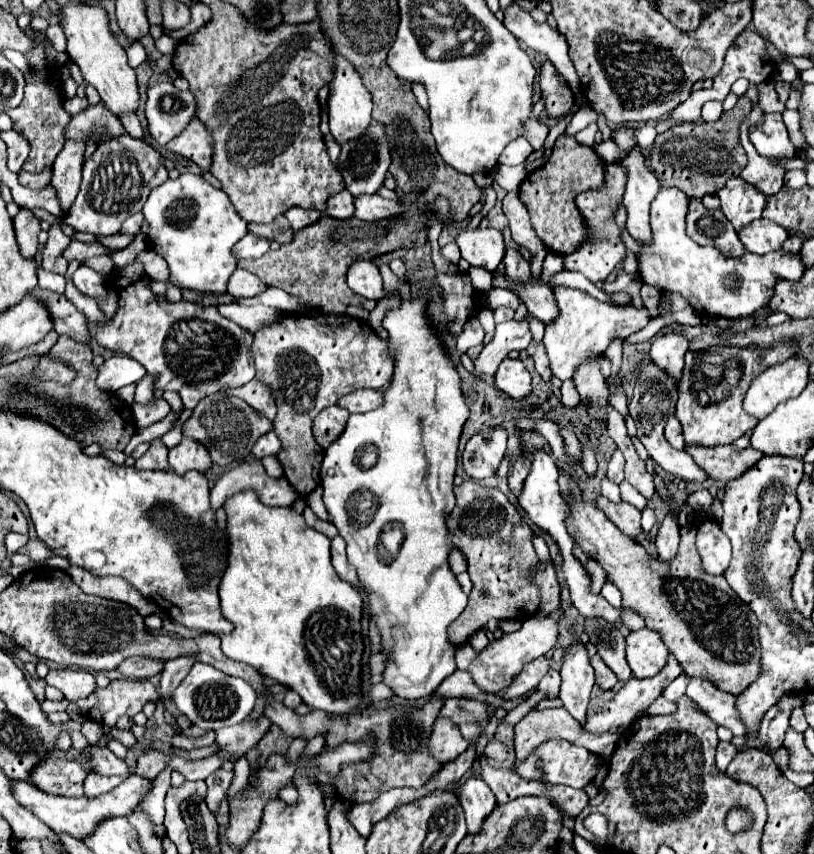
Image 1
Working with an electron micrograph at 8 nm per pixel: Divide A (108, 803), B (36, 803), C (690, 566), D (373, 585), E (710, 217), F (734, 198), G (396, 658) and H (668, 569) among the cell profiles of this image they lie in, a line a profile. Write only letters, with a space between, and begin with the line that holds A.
A B
C H
D G
E
F

